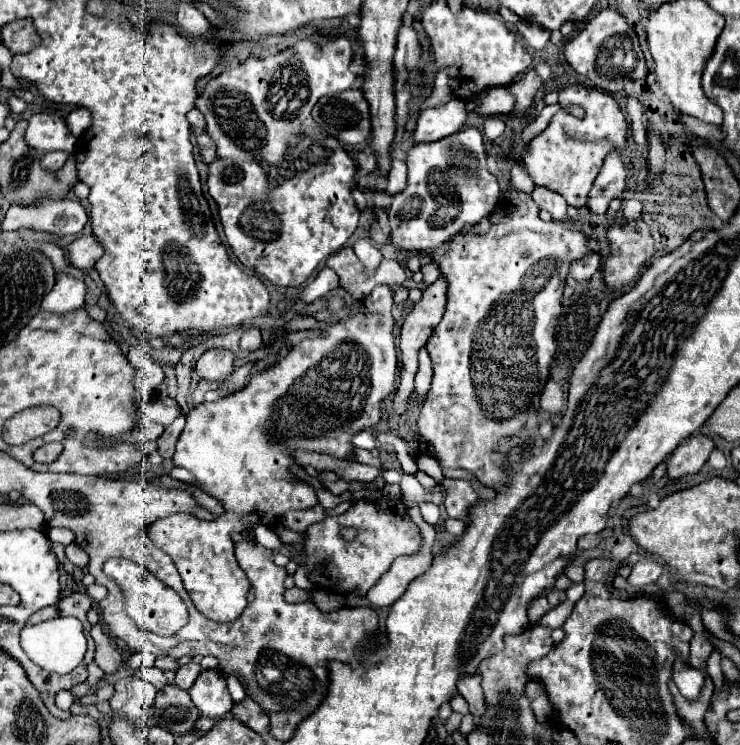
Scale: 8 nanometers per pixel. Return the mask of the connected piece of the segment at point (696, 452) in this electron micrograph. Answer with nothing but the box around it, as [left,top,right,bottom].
[666,433,714,479]

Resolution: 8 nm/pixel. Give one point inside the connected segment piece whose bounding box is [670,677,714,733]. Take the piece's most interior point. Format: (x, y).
(692, 712)

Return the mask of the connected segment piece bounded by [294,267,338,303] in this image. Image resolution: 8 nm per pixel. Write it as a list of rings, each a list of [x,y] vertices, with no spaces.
[[[326,267],[326,269],[322,269],[322,271],[318,273],[318,277],[316,277],[312,283],[308,283],[302,291],[298,291],[298,295],[294,297],[294,301],[312,303],[312,301],[324,297],[328,291],[332,291],[332,289],[336,289],[336,287],[338,287],[338,275],[336,275],[332,269]]]

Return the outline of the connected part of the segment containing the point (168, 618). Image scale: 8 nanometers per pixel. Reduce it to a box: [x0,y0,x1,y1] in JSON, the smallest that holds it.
[106,559,188,637]

